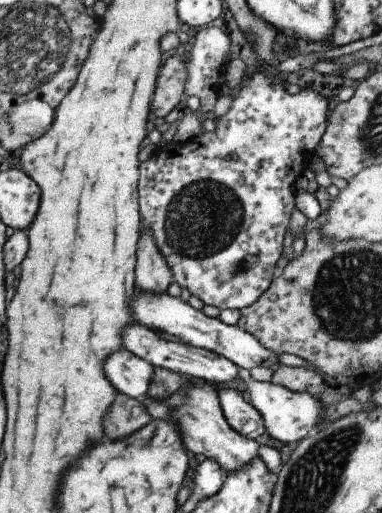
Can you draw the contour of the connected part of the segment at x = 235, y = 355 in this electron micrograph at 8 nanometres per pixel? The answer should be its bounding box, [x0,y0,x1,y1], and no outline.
[129,288,279,370]

